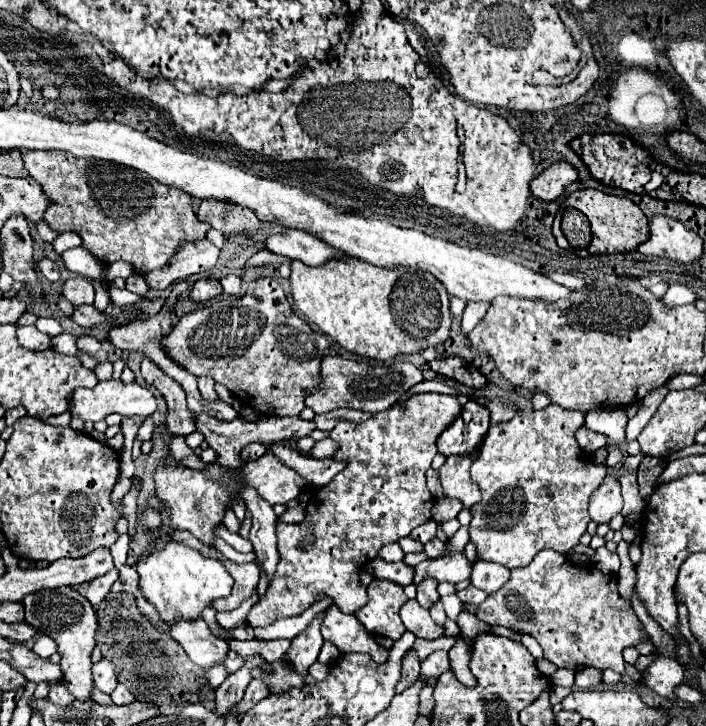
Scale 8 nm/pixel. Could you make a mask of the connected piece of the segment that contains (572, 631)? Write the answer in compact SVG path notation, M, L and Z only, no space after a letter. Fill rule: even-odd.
M541 550L537 558L525 568L511 570L511 580L499 592L491 594L491 624L489 626L505 626L521 634L531 634L543 648L545 658L551 660L559 668L583 670L587 666L599 670L615 670L623 674L623 650L629 646L637 646L641 640L651 640L639 622L631 604L619 594L617 578L603 574L593 564L575 566L567 560L565 554L553 550Z

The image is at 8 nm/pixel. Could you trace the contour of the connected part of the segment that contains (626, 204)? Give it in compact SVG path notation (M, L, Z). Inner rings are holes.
M575 190L565 202L563 208L581 210L591 224L591 254L611 254L611 252L631 252L641 242L649 238L649 220L641 208L629 198L605 194L601 190Z

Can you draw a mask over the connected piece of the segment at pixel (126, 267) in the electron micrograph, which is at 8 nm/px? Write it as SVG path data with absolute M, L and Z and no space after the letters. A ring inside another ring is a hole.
M119 260L119 262L113 262L111 266L109 266L109 278L113 280L115 276L121 276L121 278L129 278L133 274L133 266L129 264L129 262L123 262L123 260Z

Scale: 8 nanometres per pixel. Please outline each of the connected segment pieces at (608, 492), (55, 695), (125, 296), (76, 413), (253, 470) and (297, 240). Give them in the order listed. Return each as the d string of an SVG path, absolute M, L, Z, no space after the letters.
M607 474L599 490L595 490L591 496L591 504L589 504L591 520L595 520L597 524L609 522L615 514L621 512L621 508L623 508L623 498L621 498L619 482L615 480L615 476Z
M57 684L57 686L51 686L49 690L49 696L47 696L53 704L61 704L61 706L69 706L75 698L71 696L71 692L67 692L67 688L63 684Z
M113 283L109 285L110 298L113 300L113 304L117 304L117 306L133 306L139 300L137 294L133 294L133 292L125 290L125 288L117 288Z
M107 380L107 382L99 382L95 388L87 390L87 388L77 388L73 394L73 406L71 406L71 414L73 418L79 418L83 422L91 420L105 420L109 414L121 414L121 416L139 416L139 418L147 418L157 410L157 400L151 394L149 388L131 382L131 384L123 384L121 380Z
M271 450L265 452L259 460L247 462L243 468L243 476L271 506L295 500L303 492L303 488L315 488L315 484L307 482L295 470L285 466Z
M285 230L281 234L271 234L263 240L263 248L289 260L301 260L307 266L321 266L331 258L345 256L343 252L323 244L319 238L299 230Z

